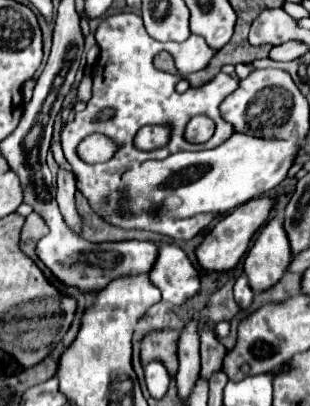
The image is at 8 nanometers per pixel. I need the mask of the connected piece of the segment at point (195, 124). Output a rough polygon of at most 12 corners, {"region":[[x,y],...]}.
{"region":[[196,115],[184,129],[188,143],[204,143],[214,133],[214,121]]}

